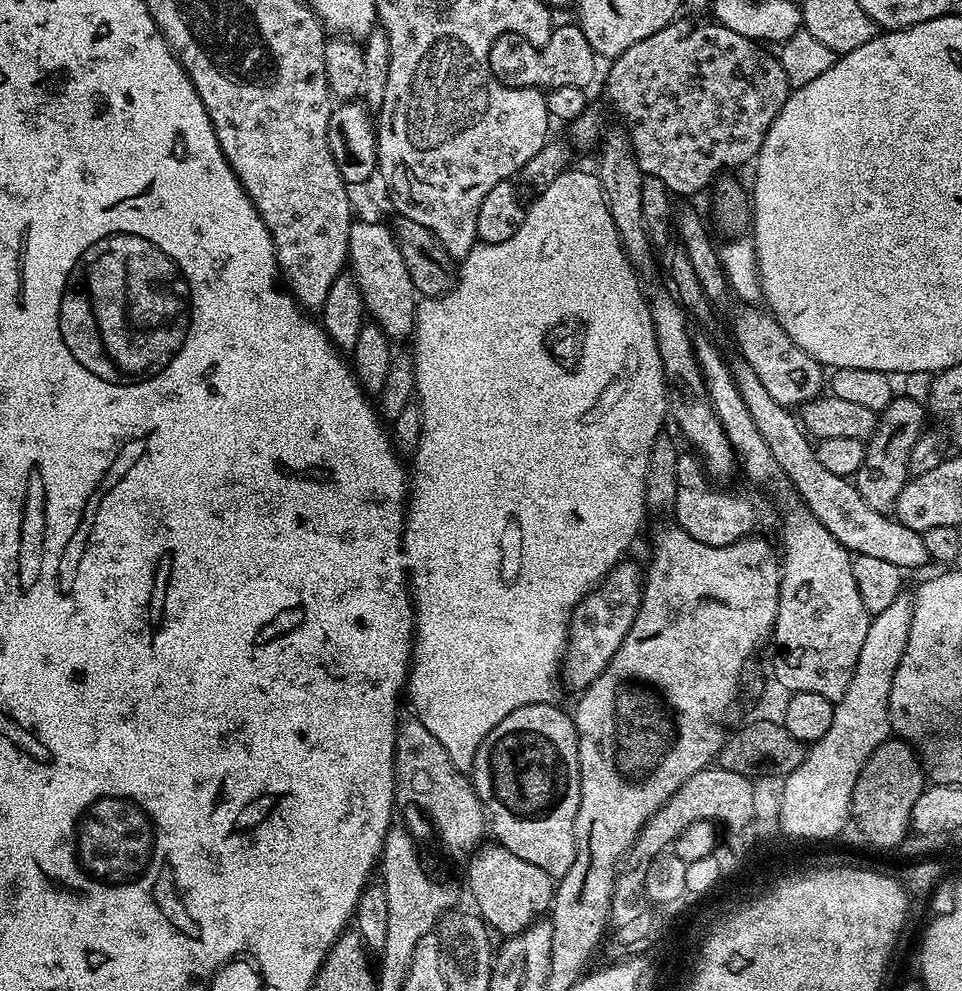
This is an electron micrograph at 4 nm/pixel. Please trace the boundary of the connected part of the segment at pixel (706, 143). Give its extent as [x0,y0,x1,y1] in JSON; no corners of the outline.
[608,19,790,197]

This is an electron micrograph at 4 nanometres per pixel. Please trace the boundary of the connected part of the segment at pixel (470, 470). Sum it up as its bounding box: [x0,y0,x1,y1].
[402,170,670,774]

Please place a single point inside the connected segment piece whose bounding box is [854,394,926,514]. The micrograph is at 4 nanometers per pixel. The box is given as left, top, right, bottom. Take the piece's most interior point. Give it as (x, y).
(884, 472)

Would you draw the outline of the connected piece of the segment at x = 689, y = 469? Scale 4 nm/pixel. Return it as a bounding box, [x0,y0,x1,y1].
[673,454,756,548]

